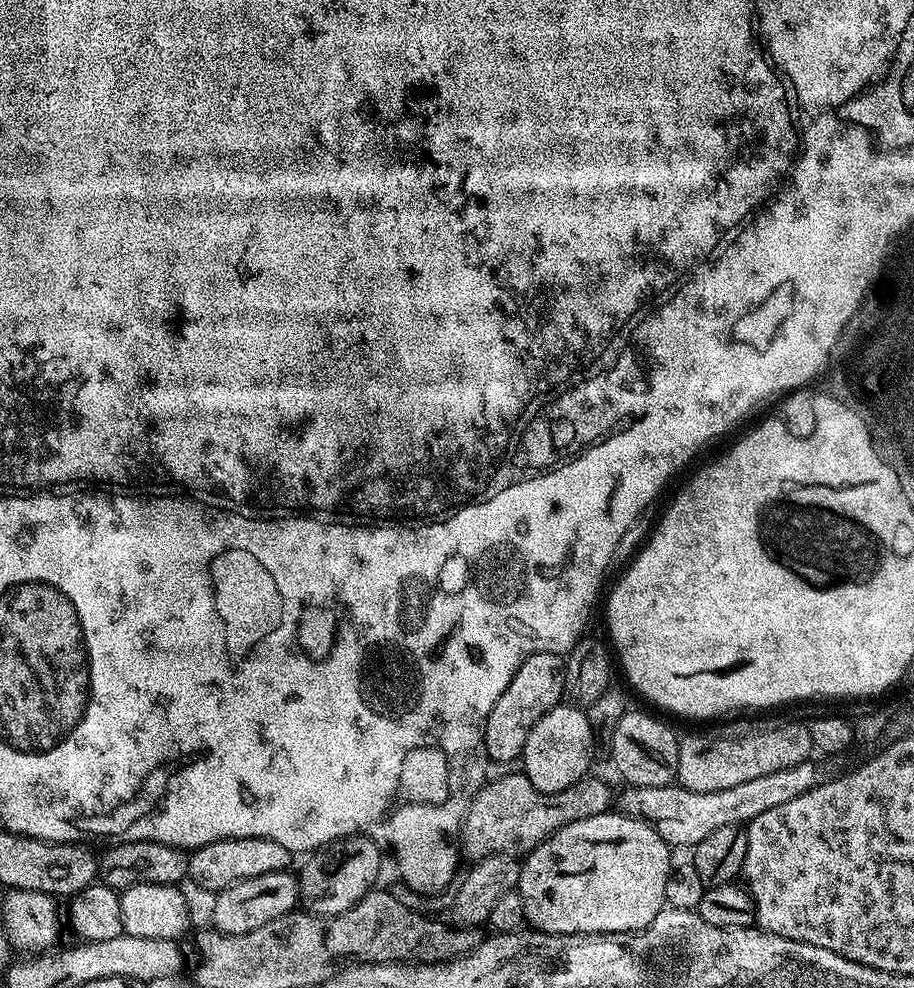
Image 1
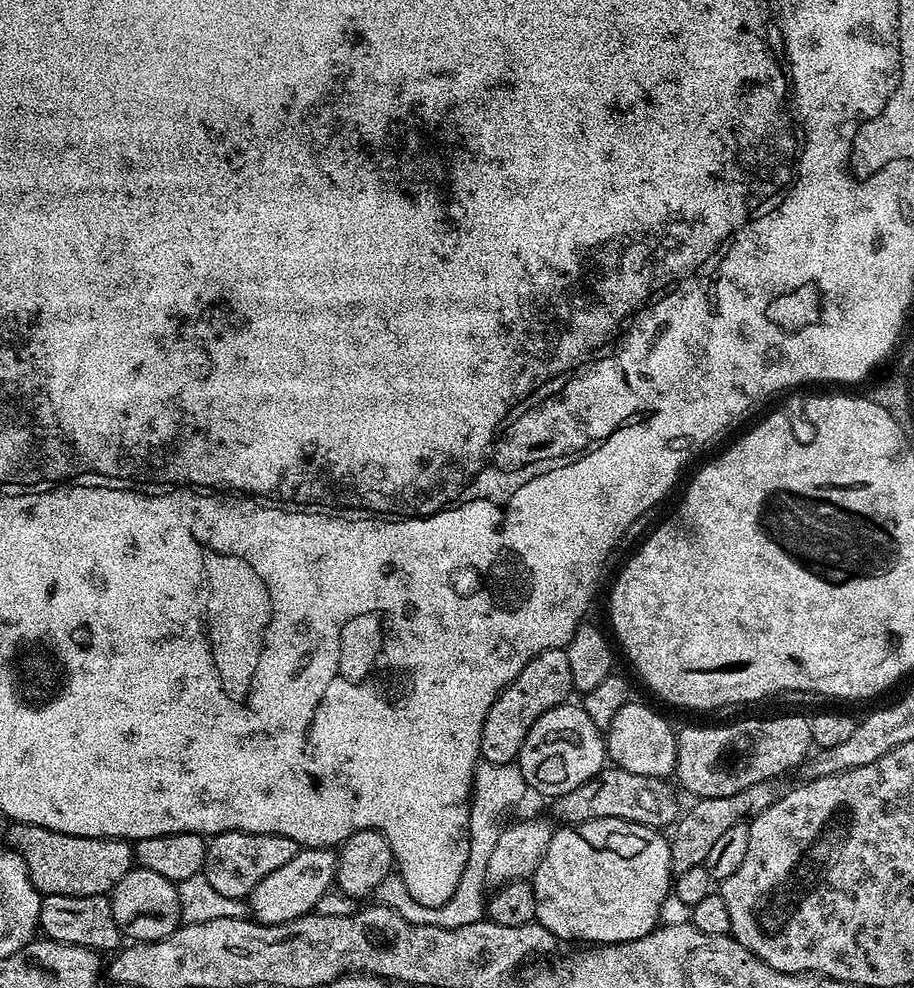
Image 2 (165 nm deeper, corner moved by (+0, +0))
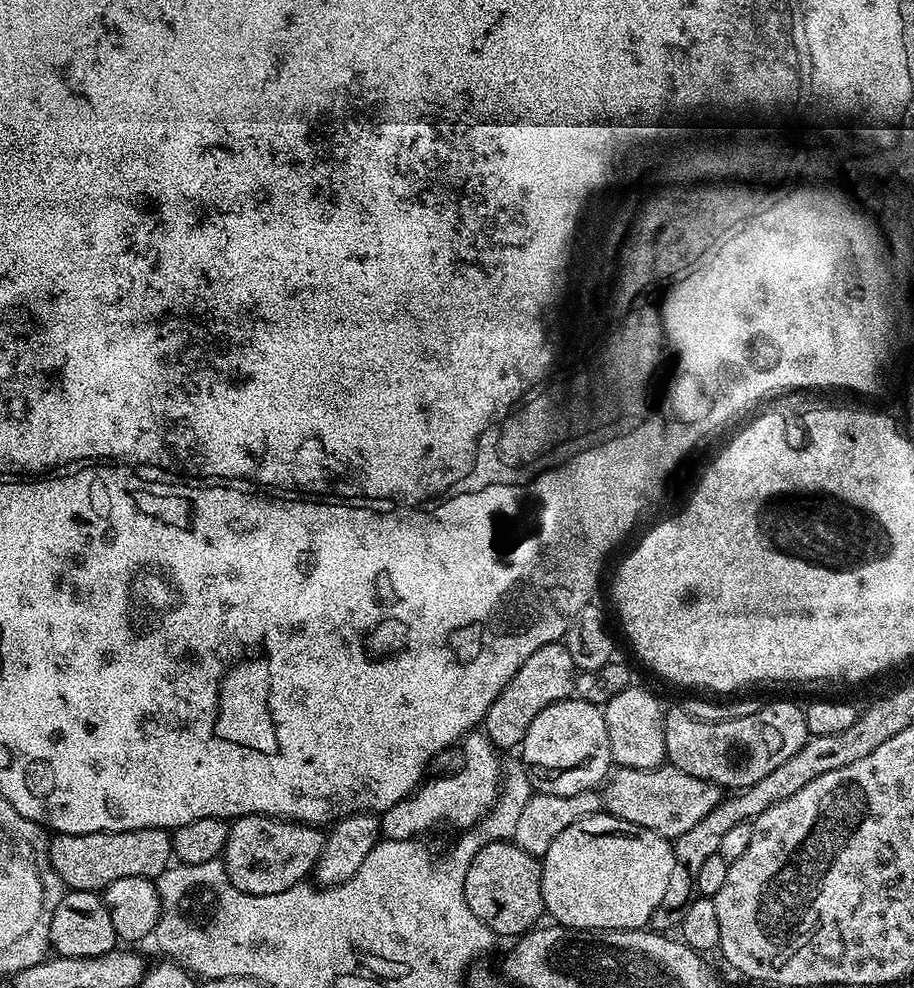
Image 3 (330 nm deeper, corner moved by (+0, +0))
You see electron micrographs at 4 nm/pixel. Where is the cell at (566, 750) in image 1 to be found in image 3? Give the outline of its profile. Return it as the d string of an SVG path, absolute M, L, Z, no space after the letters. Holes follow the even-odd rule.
M569 698L546 706L530 722L530 730L526 730L522 759L537 793L569 796L595 789L609 775L608 767L614 764L601 705Z

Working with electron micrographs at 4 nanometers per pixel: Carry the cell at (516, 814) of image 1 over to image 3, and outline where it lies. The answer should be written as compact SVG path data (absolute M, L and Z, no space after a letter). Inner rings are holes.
M671 766L620 768L617 773L603 785L603 811L622 822L648 828L659 836L675 838L686 834L686 830L702 822L710 810L720 805L722 799L722 789L717 784L699 780Z

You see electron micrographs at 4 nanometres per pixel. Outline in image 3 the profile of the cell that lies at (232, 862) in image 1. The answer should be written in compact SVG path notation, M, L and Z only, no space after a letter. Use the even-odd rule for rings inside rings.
M238 816L231 821L228 830L228 841L222 855L224 869L232 885L240 892L245 892L251 896L285 892L301 883L307 877L304 875L307 872L309 875L315 869L324 849L325 839L325 833L319 827L311 824L302 824L294 820L281 820L274 816Z

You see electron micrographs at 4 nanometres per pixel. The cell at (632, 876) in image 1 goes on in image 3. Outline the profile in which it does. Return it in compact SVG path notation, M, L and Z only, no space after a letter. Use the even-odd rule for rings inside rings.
M601 810L594 816L587 816L578 822L574 822L570 826L566 826L566 830L562 830L562 834L558 834L558 838L554 838L554 842L550 842L550 850L546 850L546 854L542 858L540 865L540 873L542 874L542 898L544 899L544 907L547 915L553 916L557 925L566 928L575 928L577 930L640 930L645 927L644 924L656 912L656 907L663 902L668 896L668 887L672 884L672 875L678 872L676 862L676 849L673 841L667 836L659 836L654 834L648 828L642 826L634 826L630 822L622 822L618 818L608 815L607 812Z

